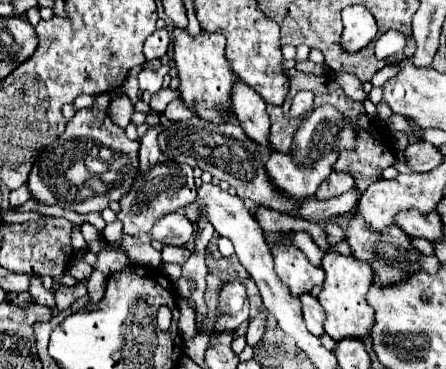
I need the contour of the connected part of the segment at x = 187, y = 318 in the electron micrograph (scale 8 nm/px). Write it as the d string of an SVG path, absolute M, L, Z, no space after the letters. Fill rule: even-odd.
M178 297L178 303L180 307L180 321L178 321L178 327L180 327L180 335L184 339L192 339L196 337L196 313L192 307L188 307L186 299L184 297Z

